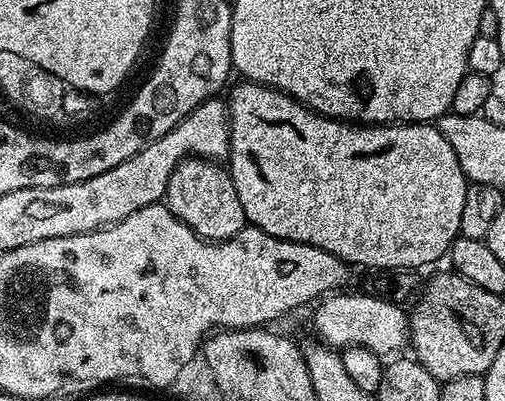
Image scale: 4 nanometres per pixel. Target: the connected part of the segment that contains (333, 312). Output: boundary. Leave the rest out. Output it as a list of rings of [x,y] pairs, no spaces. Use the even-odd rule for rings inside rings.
[[[330,294],[328,297],[322,298],[312,308],[312,310],[314,309],[313,331],[318,335],[316,338],[322,344],[334,349],[362,347],[371,349],[376,355],[389,357],[397,353],[392,353],[392,351],[397,351],[401,346],[406,346],[409,343],[409,316],[404,306],[380,295],[345,294]]]

